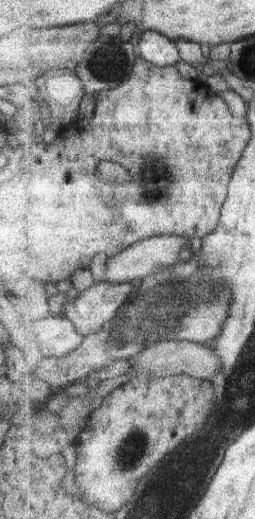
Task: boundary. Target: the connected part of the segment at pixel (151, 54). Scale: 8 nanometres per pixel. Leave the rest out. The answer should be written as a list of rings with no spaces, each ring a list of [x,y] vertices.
[[[146,30],[141,34],[140,56],[154,64],[158,70],[162,66],[178,64],[183,59],[179,44],[159,30]]]

